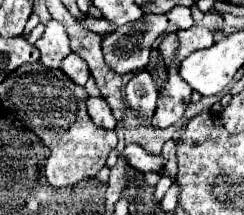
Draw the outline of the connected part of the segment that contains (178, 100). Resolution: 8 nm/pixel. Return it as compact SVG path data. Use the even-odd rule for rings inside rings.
M170 67L168 83L160 89L160 101L158 101L158 109L154 113L152 125L158 129L166 129L178 123L190 103L190 95L192 95L192 89L184 83L180 73L174 67Z

